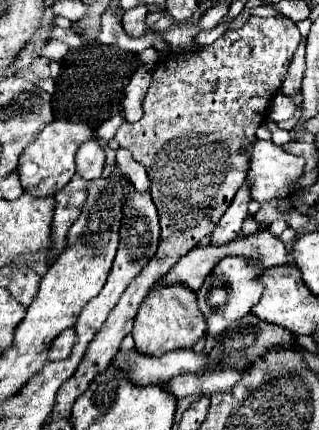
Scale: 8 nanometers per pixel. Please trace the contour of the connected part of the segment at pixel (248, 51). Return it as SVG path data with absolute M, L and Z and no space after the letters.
M250 16L242 28L228 30L222 38L218 38L210 46L186 50L186 52L164 52L162 58L156 62L156 68L152 72L152 84L148 88L148 94L144 98L144 116L134 124L122 124L116 132L116 140L122 148L132 152L134 160L140 162L150 178L152 188L152 200L158 208L160 216L160 244L154 254L154 258L148 262L148 266L130 282L114 310L110 312L108 320L104 322L102 330L96 334L96 338L90 342L78 370L74 376L58 390L54 410L56 414L70 414L74 400L86 392L90 382L96 374L104 370L104 366L110 364L110 360L116 356L118 346L126 334L132 330L132 322L136 316L136 310L140 302L146 298L150 288L164 276L168 270L186 254L190 252L202 238L210 236L216 222L222 218L222 214L228 210L236 190L246 180L248 170L248 154L244 152L246 144L256 140L258 126L266 120L268 104L272 96L280 90L284 76L288 74L292 56L300 44L300 32L296 24L282 16L270 16L270 18L258 18Z

